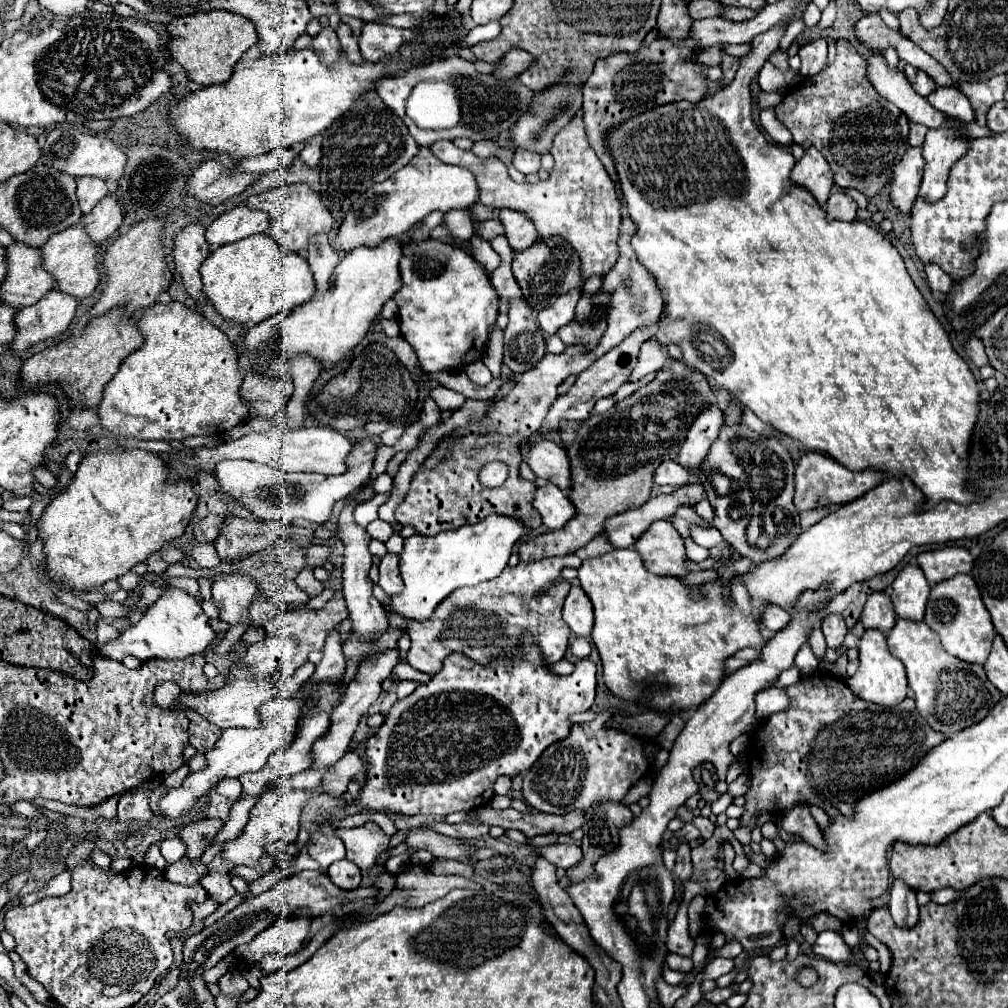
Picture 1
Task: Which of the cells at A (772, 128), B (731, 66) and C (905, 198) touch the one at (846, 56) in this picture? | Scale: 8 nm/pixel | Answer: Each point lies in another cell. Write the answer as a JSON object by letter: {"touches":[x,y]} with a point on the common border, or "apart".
{"A":{"touches":[783,125]},"B":"apart","C":{"touches":[896,165]}}

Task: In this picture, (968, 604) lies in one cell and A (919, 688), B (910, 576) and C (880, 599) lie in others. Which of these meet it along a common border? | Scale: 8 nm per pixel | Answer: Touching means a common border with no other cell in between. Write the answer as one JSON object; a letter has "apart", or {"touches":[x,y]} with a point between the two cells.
{"A":{"touches":[945,649]},"B":{"touches":[926,603]},"C":"apart"}

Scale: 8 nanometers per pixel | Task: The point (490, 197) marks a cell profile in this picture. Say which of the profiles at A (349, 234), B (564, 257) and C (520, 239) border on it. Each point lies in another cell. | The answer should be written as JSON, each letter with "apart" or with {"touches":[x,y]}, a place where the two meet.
{"A":{"touches":[461,167]},"B":{"touches":[571,247]},"C":{"touches":[526,216]}}

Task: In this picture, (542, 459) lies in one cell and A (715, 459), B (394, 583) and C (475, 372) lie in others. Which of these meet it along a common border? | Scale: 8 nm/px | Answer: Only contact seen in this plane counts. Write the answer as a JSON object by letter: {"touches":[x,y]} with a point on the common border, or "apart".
{"A":"apart","B":"apart","C":"apart"}

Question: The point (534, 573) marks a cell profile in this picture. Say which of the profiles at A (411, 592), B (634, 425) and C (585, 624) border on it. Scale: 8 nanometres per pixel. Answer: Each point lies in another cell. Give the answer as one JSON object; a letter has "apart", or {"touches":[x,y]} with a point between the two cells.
{"A":{"touches":[453,591]},"B":{"touches":[535,561]},"C":{"touches":[566,623]}}

